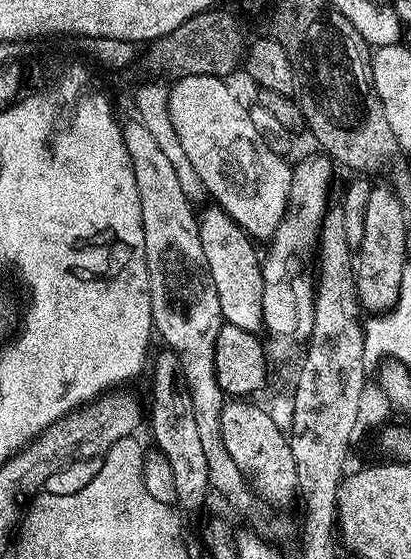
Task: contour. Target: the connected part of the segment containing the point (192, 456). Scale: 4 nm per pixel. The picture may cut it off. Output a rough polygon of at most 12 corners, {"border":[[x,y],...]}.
{"border":[[178,355],[152,358],[151,431],[178,506],[211,491]]}

